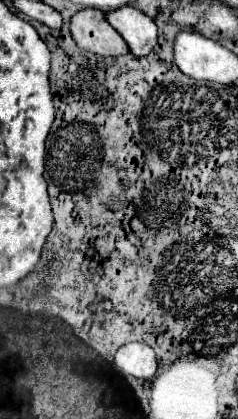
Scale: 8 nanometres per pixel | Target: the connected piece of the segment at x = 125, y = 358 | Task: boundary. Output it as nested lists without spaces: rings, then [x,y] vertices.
[[[126,343],[116,353],[116,369],[130,373],[138,379],[152,379],[156,373],[154,349],[146,343]]]

